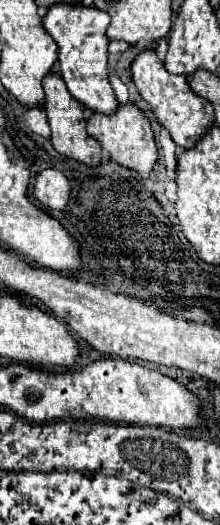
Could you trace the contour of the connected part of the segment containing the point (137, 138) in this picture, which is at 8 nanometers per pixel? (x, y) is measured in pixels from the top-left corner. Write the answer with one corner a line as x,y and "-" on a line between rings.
119,105
115,117
107,117
101,113
93,113
87,121
87,133
99,141
99,145
109,153
109,157
119,163
121,167
127,167
131,171
137,171
141,179
149,179
153,165
157,163
157,145
153,139
151,125
143,111
139,111
135,105

